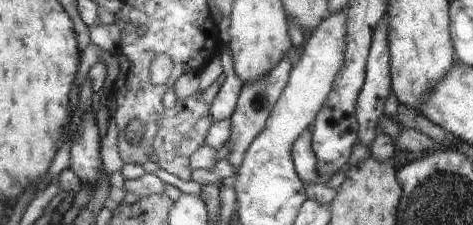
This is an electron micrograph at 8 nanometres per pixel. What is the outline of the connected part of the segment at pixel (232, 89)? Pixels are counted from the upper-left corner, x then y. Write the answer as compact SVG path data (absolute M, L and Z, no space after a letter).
M224 43L220 48L221 52L219 54L226 78L209 107L211 120L214 120L215 123L225 122L231 118L236 110L238 96L243 86L239 76L233 72L233 59L229 45Z

